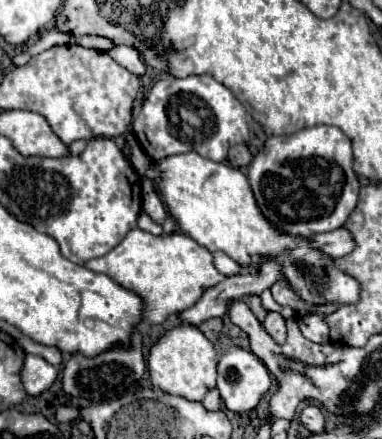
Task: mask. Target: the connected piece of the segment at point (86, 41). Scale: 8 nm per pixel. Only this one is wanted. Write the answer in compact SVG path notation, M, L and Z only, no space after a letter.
M100 35L72 37L72 43L78 43L78 45L82 45L82 47L90 47L90 49L98 49L98 51L110 51L112 47L118 47L116 43L112 43L112 39L100 37Z

